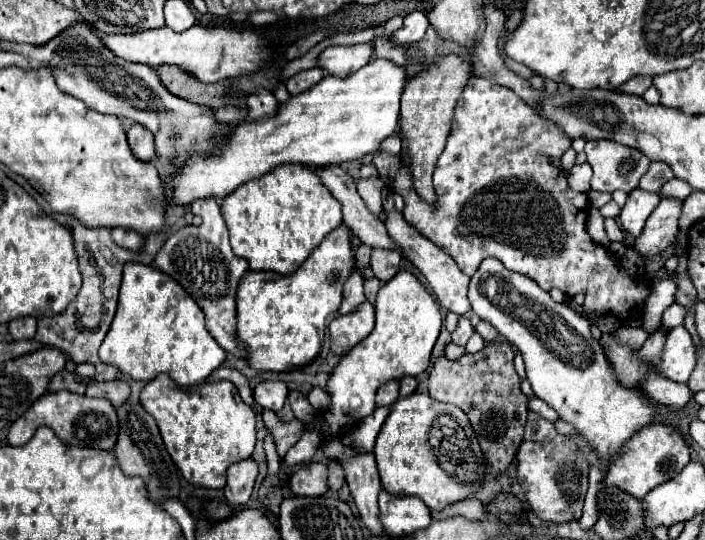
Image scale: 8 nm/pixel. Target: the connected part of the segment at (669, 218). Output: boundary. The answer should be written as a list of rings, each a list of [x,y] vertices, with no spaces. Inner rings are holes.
[[[661,197],[659,205],[647,219],[643,233],[633,241],[641,255],[657,255],[675,241],[681,209],[683,201],[675,201],[675,197]]]

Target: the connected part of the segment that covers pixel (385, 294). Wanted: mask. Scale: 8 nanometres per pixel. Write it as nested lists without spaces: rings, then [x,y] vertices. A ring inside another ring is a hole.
[[[399,271],[391,281],[387,281],[381,287],[375,309],[377,309],[377,323],[375,323],[373,333],[341,359],[341,363],[335,367],[335,371],[331,373],[331,379],[327,383],[327,393],[331,395],[333,411],[331,409],[325,411],[325,435],[343,435],[343,431],[345,431],[343,427],[371,415],[375,411],[375,391],[383,383],[401,379],[401,377],[417,377],[419,373],[423,373],[429,367],[429,357],[431,357],[433,345],[439,337],[443,321],[441,321],[439,305],[435,303],[431,293],[425,289],[425,285],[411,271]]]

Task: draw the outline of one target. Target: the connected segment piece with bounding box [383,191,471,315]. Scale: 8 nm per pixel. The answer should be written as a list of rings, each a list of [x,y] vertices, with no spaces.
[[[383,191],[383,209],[385,209],[385,225],[387,225],[387,233],[391,233],[391,239],[397,245],[403,245],[403,253],[407,253],[407,259],[425,275],[427,283],[431,285],[437,301],[447,309],[453,311],[457,315],[463,315],[471,309],[469,301],[467,301],[467,285],[469,285],[469,277],[461,273],[461,269],[457,267],[457,263],[451,259],[451,255],[447,255],[445,251],[441,251],[433,241],[427,241],[425,237],[421,237],[421,233],[413,227],[407,225],[407,219],[403,217],[401,211],[395,209],[393,205],[393,193],[391,191]]]

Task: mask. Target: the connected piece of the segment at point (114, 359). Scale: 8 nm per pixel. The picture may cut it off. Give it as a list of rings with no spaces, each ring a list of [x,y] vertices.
[[[125,263],[117,313],[99,349],[99,359],[103,363],[117,367],[123,375],[129,375],[133,381],[151,381],[155,379],[155,375],[167,373],[177,385],[191,387],[203,383],[217,367],[221,367],[225,357],[227,353],[205,329],[203,311],[179,283],[175,283],[171,277],[165,277],[155,267],[147,267],[141,263]]]

